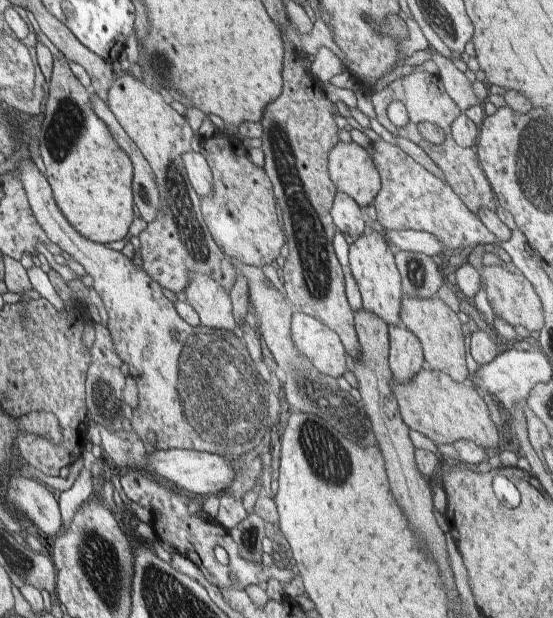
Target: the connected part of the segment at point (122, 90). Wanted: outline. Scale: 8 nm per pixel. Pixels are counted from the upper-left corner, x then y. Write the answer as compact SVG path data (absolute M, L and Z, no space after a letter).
M130 72L121 73L116 77L108 90L106 102L120 127L124 128L124 132L130 136L133 144L136 144L144 159L150 164L160 194L162 208L159 214L139 234L143 269L161 287L168 288L174 293L186 288L192 273L210 275L229 292L239 272L232 264L232 259L228 258L214 242L201 213L202 198L198 197L188 182L182 164L184 152L192 151L190 142L196 132L190 128L186 118L170 106L170 100L163 92L148 88Z

